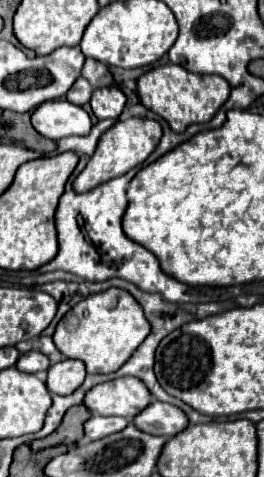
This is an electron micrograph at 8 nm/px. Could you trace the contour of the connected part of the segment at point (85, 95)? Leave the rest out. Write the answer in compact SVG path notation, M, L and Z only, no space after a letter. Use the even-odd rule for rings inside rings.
M77 78L77 82L71 86L71 90L69 90L69 94L67 94L67 100L69 100L71 104L83 106L83 104L89 102L91 92L93 92L91 84L89 84L85 78Z

